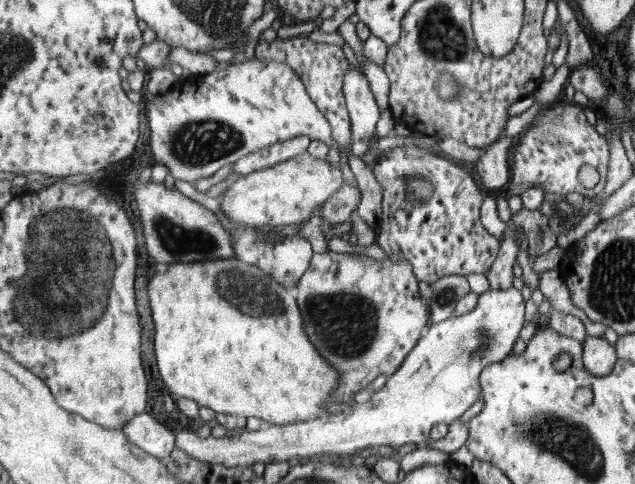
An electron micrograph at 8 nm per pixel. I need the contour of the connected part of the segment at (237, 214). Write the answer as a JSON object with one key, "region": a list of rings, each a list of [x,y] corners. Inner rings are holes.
{"region":[[[303,152],[289,160],[285,160],[285,162],[277,163],[271,168],[264,168],[239,177],[237,181],[226,188],[226,191],[222,192],[221,212],[236,226],[244,225],[256,228],[260,226],[283,227],[300,224],[310,219],[311,212],[321,212],[322,206],[329,200],[329,197],[333,196],[333,193],[341,189],[344,184],[345,178],[340,167],[330,166],[326,158],[316,158],[309,152]]]}

